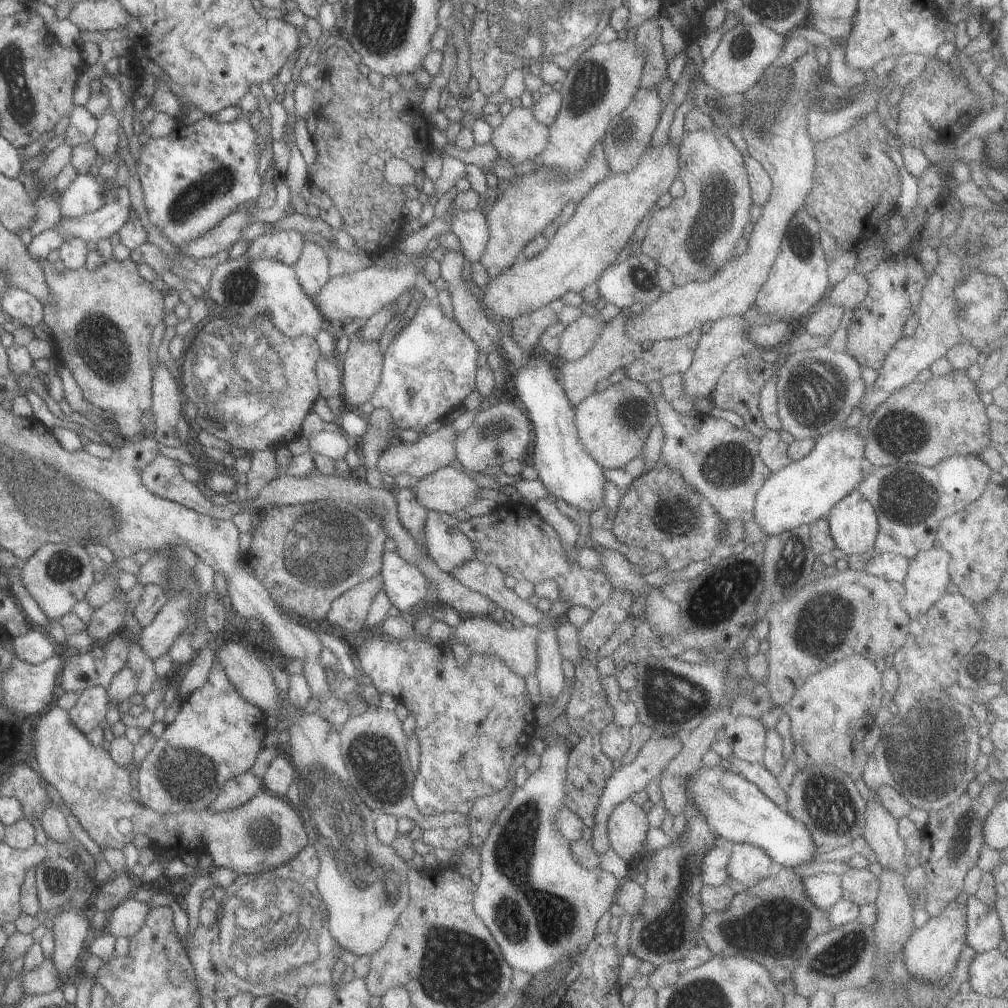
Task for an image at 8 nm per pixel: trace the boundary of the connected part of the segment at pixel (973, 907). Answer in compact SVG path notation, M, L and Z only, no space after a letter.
M973 895L967 898L965 927L965 944L976 954L996 948L1003 939L995 908L985 906Z

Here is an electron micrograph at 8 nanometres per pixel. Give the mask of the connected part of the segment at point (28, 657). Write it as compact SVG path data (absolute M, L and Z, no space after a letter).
M32 626L23 636L12 640L13 655L21 661L38 664L50 658L59 647L42 628Z

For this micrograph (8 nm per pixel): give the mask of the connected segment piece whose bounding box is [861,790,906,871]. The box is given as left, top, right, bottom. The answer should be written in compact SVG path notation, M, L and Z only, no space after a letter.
M870 790L869 800L863 808L863 834L882 869L903 870L906 852L904 841L896 832L896 819L881 806L876 798L876 790Z

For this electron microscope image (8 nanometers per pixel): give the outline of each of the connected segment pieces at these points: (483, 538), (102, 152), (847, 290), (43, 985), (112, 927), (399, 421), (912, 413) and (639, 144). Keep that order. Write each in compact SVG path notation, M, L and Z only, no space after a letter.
M506 500L489 514L458 522L456 528L469 540L478 562L495 566L503 575L511 576L515 581L528 581L535 585L553 579L557 582L558 598L567 600L569 605L580 605L593 611L613 591L598 569L581 569L575 560L576 548L570 551L569 558L553 528L536 516L530 506L521 502Z
M106 108L105 112L96 120L96 132L91 145L100 159L111 162L115 158L118 143L119 122L115 119L112 112Z
M853 270L847 272L839 282L831 285L829 302L833 306L841 306L844 310L854 310L867 293L867 280L865 276L854 272Z
M46 958L33 970L23 971L21 974L21 991L23 994L41 995L61 986L64 980L57 976L51 960Z
M128 897L117 907L109 912L109 920L103 928L103 934L109 934L113 937L131 937L144 923L147 912L151 906L145 902L137 902L132 897Z
M429 296L410 316L407 326L404 326L387 346L383 354L380 380L368 402L375 410L385 408L396 427L422 432L427 424L435 420L444 421L445 416L463 406L466 396L476 389L474 375L479 365L476 360L478 354L473 340L461 331L455 320L445 317L438 303Z
M958 369L958 370L951 370L947 374L944 374L943 376L931 376L929 380L925 380L925 382L919 382L917 380L912 381L910 384L907 384L906 386L903 386L902 388L899 388L899 390L895 390L889 398L886 400L883 400L875 410L873 410L873 413L869 417L869 434L865 434L865 444L864 444L864 450L863 450L863 457L869 462L874 468L877 468L879 466L886 466L889 464L894 463L903 463L903 462L909 462L913 464L917 464L920 466L934 466L935 464L938 464L941 460L944 460L945 458L948 458L952 455L977 455L979 453L979 450L982 450L983 448L988 447L991 442L988 434L988 428L990 424L990 420L987 419L987 416L985 414L985 406L982 404L982 402L978 398L978 385L969 380L967 378L965 371Z
M637 89L629 105L609 122L609 127L601 141L609 174L627 172L637 164L641 152L650 144L651 134L655 131L662 108L660 98L653 90Z

